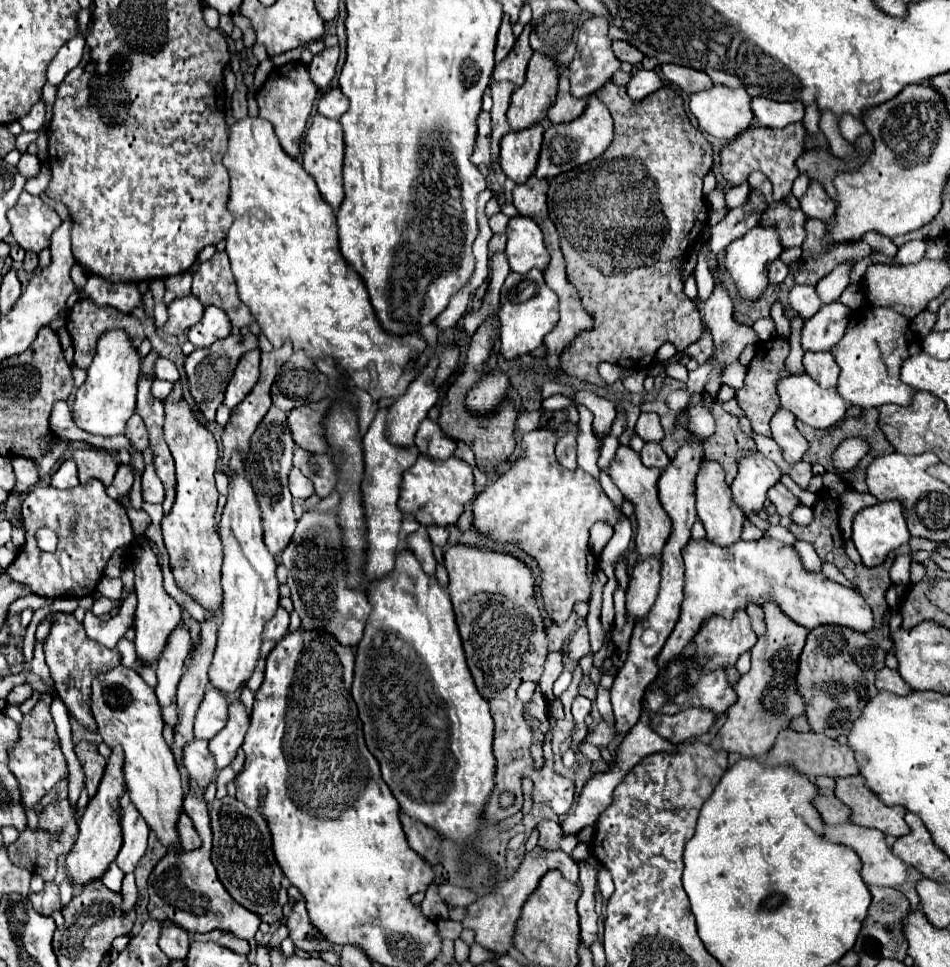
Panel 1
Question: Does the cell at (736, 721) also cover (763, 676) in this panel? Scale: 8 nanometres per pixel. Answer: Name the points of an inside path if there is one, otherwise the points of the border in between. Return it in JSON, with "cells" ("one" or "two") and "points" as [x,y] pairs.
{"cells":"one","points":[[740,723]]}

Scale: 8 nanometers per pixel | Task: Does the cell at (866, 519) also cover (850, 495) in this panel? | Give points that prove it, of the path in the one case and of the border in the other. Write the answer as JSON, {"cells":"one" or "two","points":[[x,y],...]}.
{"cells":"two","points":[[852,539],[852,527],[855,516],[865,508],[876,506],[878,502]]}

